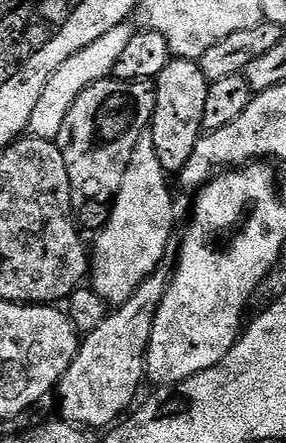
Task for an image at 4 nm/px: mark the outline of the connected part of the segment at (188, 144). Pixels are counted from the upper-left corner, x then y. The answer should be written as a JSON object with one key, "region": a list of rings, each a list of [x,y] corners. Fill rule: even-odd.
{"region":[[[170,59],[167,67],[155,79],[157,98],[155,99],[155,115],[151,126],[151,136],[155,143],[155,155],[159,155],[159,163],[163,163],[166,174],[180,174],[191,153],[203,136],[205,124],[203,113],[207,111],[207,97],[211,82],[205,78],[197,61]]]}

